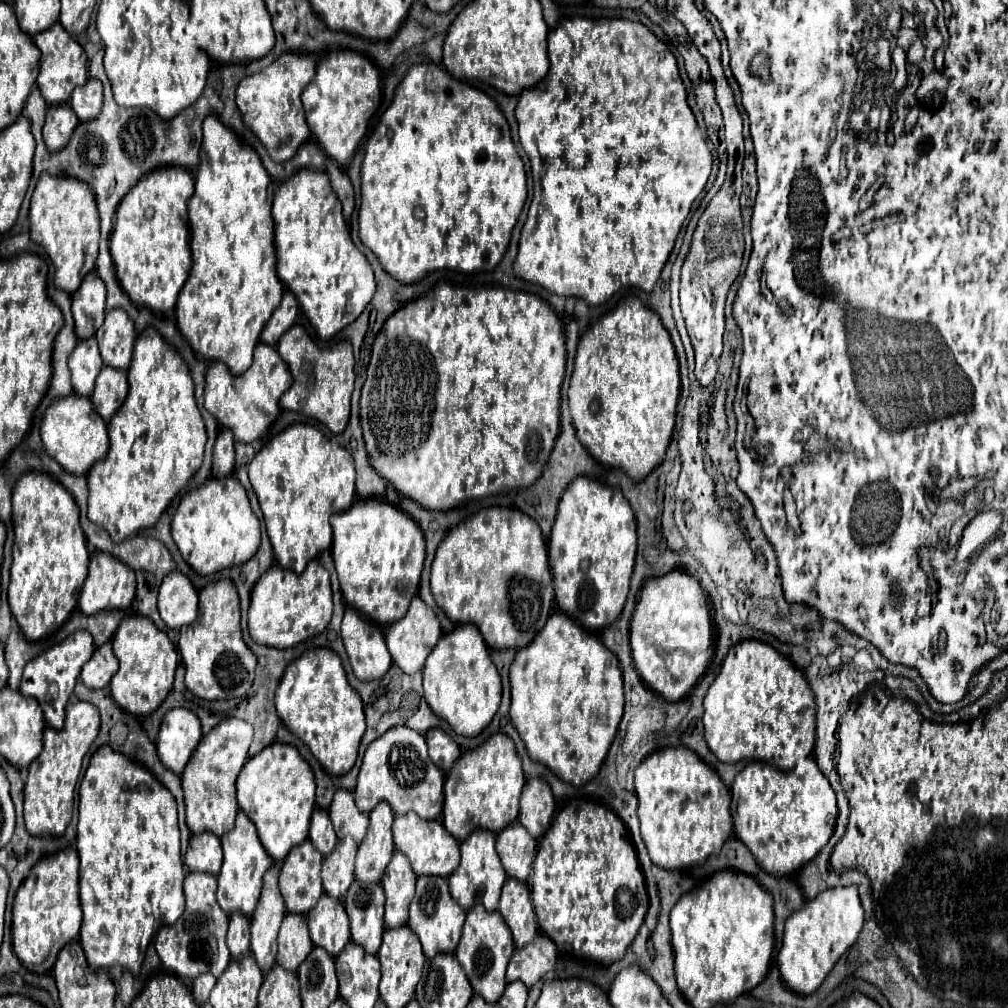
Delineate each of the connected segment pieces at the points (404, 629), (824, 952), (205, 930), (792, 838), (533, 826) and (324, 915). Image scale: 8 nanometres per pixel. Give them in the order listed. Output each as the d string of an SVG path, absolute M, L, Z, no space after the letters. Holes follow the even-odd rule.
M414 595L406 615L386 629L386 645L392 655L392 661L404 673L416 673L424 667L424 661L426 661L428 653L434 649L434 645L438 643L440 635L442 635L442 629L440 629L440 623L438 623L434 611L418 595Z
M856 885L832 887L804 903L800 911L794 911L784 925L784 943L776 955L780 975L788 989L800 995L814 993L842 953L858 939L864 923L864 909L860 905Z
M188 873L184 879L184 895L186 895L186 911L176 921L176 925L162 927L158 931L154 941L156 951L164 967L178 977L194 979L200 973L212 973L214 977L220 977L230 961L230 951L224 941L228 913L224 913L216 903L216 877L210 873ZM210 933L218 933L218 941Z
M814 755L792 771L776 771L768 763L748 763L732 783L734 831L770 875L792 875L828 843L838 817L836 793L816 767Z
M542 777L528 779L520 795L520 815L518 821L526 827L532 837L542 837L550 827L556 803L550 785Z
M322 893L316 907L308 911L306 919L312 943L326 949L332 957L336 957L350 941L350 919L340 899L332 899Z

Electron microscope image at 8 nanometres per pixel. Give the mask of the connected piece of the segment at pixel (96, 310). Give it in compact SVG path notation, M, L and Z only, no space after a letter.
M92 271L84 277L84 283L72 295L72 313L76 321L78 339L88 339L100 329L104 321L104 307L106 287L104 281Z

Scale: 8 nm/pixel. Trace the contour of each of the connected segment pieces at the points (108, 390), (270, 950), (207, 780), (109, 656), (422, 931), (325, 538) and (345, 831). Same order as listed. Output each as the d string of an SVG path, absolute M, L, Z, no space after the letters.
M104 365L96 379L96 387L94 387L94 393L90 399L92 399L98 415L108 423L112 419L112 415L124 403L126 393L128 393L126 371Z
M274 863L264 877L264 891L260 895L260 903L256 905L254 915L250 917L252 923L252 941L250 949L256 957L262 971L268 971L276 961L276 937L280 923L286 915L286 905L278 889L280 865Z
M228 717L200 739L200 747L196 747L192 763L188 763L184 775L180 775L186 801L186 823L192 833L210 831L222 837L234 827L234 817L238 811L236 777L248 761L248 747L252 743L252 735L254 729L250 723L236 717Z
M104 643L104 647L96 647L92 659L82 667L80 679L90 689L102 689L110 683L112 675L118 671L118 659L112 651L112 643Z
M436 875L418 877L416 895L410 903L408 927L418 935L422 949L424 949L424 955L428 959L432 959L438 953L454 953L458 939L460 939L460 933L462 933L464 919L466 919L466 911L462 907L458 907L458 903L450 897L448 883L444 877L436 877Z
M292 423L266 443L250 461L248 477L258 495L276 561L296 573L330 547L330 515L348 509L356 499L352 455L306 423Z
M338 789L332 797L332 805L328 811L330 811L330 819L334 823L334 831L338 839L344 839L346 835L356 839L356 843L364 839L368 829L368 815L358 811L352 791Z

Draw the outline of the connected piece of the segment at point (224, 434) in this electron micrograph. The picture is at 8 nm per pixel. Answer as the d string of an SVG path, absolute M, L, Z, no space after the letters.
M222 429L218 433L216 445L214 445L214 463L212 463L212 475L216 479L222 479L230 475L234 469L234 435L228 429Z

